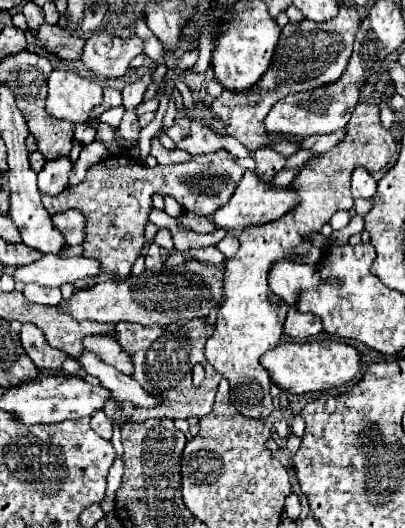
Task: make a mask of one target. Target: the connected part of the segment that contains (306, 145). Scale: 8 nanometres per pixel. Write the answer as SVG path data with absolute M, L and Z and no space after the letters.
M344 130L332 132L328 136L310 136L304 142L296 142L300 146L300 150L310 150L310 152L326 152L330 150L334 144L338 144L338 140L344 138Z

